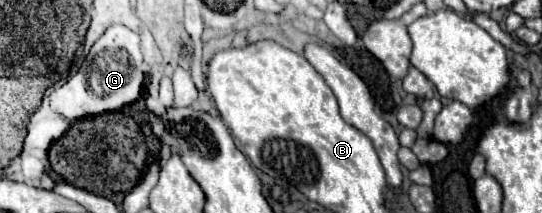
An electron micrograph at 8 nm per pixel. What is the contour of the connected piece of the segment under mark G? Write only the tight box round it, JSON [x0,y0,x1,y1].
[51,25,143,121]

